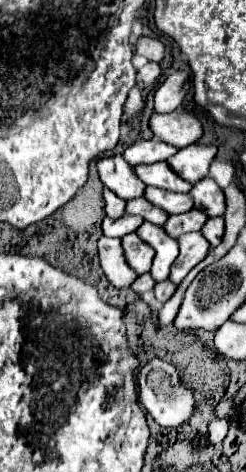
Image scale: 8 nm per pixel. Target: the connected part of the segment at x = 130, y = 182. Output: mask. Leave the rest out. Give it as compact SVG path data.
M110 156L98 162L98 174L106 188L116 192L122 200L130 198L142 198L146 184L134 176L134 168L126 164L122 156Z

